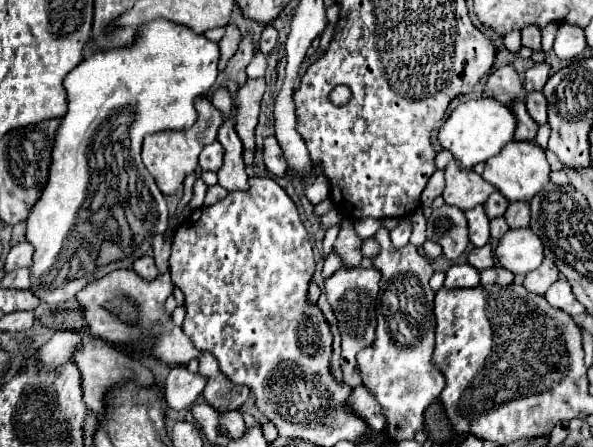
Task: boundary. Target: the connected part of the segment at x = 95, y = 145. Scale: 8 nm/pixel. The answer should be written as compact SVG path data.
M164 18L152 20L146 26L140 28L140 34L134 38L134 42L130 46L120 46L120 48L112 48L112 50L100 50L94 52L92 56L84 58L66 78L64 78L64 88L68 94L68 112L62 118L56 138L54 138L54 146L52 146L52 160L50 160L50 170L48 170L48 182L44 186L44 190L38 196L38 202L30 208L30 214L26 218L26 242L34 246L34 254L32 254L32 268L30 268L30 292L34 292L36 298L40 298L42 302L50 304L50 306L58 306L64 304L68 300L72 300L84 286L88 286L90 282L94 282L94 278L102 278L114 270L120 268L132 268L134 260L146 256L150 252L152 246L152 238L156 234L164 234L168 228L168 206L166 206L166 196L158 190L152 174L146 170L146 166L140 160L140 146L142 146L142 138L146 134L154 134L154 132L162 132L162 130L186 130L196 122L196 110L194 110L194 100L202 94L206 94L218 76L218 44L210 42L208 38L204 38L202 34L194 34L190 28L168 22Z

